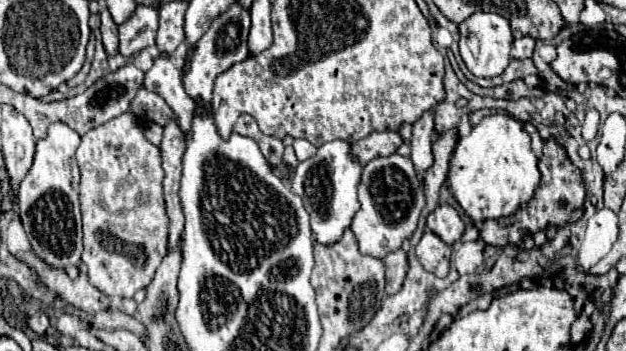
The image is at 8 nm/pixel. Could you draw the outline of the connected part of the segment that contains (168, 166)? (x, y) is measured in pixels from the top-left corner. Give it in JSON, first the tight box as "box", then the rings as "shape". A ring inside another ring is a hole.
{"box":[161,121,185,249],"shape":[[[173,121],[165,127],[163,141],[161,141],[161,155],[163,155],[163,199],[169,217],[169,249],[175,249],[181,243],[183,233],[183,213],[181,203],[177,197],[179,179],[181,179],[181,157],[185,151],[185,137],[179,125]]]}

